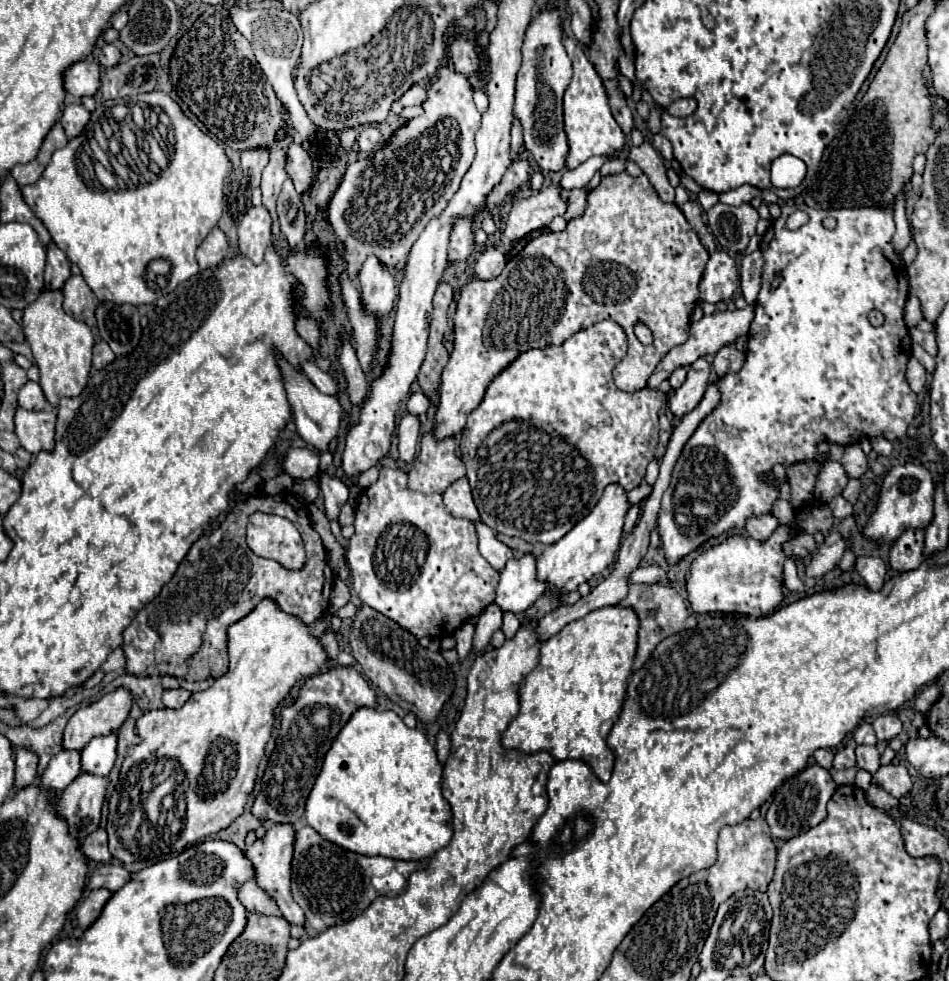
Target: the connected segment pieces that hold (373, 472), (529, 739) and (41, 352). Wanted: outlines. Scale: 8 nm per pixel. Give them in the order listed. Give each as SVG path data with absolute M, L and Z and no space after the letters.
M369 468L367 472L363 472L363 474L359 476L357 484L359 484L361 490L365 490L365 488L369 488L371 484L375 484L377 478L379 478L379 468Z
M609 606L609 608L601 608L601 612L591 612L589 616L569 622L557 636L549 638L547 642L541 644L541 654L539 654L539 664L527 674L525 682L519 688L519 714L515 716L515 720L509 724L509 728L503 732L503 748L509 750L513 746L517 746L517 752L521 754L535 754L541 750L547 750L555 760L579 760L583 758L583 762L589 764L589 768L593 770L593 774L601 780L607 782L611 778L611 770L613 770L613 752L609 750L605 738L611 730L611 726L615 724L619 712L621 712L621 704L625 698L625 688L627 688L627 678L631 674L631 664L633 664L633 652L637 646L637 616L633 616L633 612L629 612L629 608L617 608L617 606Z
M43 290L41 296L23 312L23 332L33 350L35 364L41 370L39 386L51 406L57 406L61 398L75 398L83 392L89 380L93 334L87 324L73 320L63 312L63 294L57 290Z

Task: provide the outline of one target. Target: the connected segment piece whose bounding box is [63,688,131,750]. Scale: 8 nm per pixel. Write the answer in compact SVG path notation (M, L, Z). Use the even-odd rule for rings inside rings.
M125 688L105 694L99 702L79 708L63 734L63 750L81 750L97 736L109 736L121 728L131 708L131 694Z

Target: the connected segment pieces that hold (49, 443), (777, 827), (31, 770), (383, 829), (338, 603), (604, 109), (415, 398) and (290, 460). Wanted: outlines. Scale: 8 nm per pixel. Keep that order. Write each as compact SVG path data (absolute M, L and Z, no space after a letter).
M23 410L15 412L15 434L19 436L21 446L31 452L53 452L53 436L55 436L55 420L57 414L53 410Z
M813 764L813 766L807 766L805 770L801 770L799 774L795 774L793 778L789 778L773 796L773 802L767 810L767 816L765 820L769 822L771 826L771 834L773 838L779 838L779 840L787 840L787 838L793 838L793 836L799 836L801 832L807 832L809 828L817 826L819 822L825 820L827 816L827 802L831 800L831 796L835 794L837 790L837 784L835 780L831 778L829 770L825 770L823 766L819 764Z
M27 750L15 752L15 790L21 790L35 782L37 770L37 756Z
M359 708L341 728L325 754L321 772L307 798L305 820L325 840L365 856L387 856L393 860L425 860L445 848L453 838L447 826L451 816L449 804L441 794L443 766L437 760L429 738L417 730L407 728L395 712L379 712L375 708Z
M337 580L331 590L331 610L335 612L337 608L345 606L347 602L351 602L351 588L343 580Z
M565 36L563 46L565 46L569 58L573 60L573 78L571 78L571 84L565 90L563 112L565 112L565 132L567 132L567 140L569 140L567 168L575 170L577 166L581 166L591 156L609 154L617 148L623 148L625 146L625 134L621 132L619 124L613 120L603 80L599 78L595 66L589 62L581 44L575 38Z
M415 392L411 398L409 398L409 402L407 402L407 410L411 412L411 414L425 414L427 412L427 408L429 408L429 398L423 394L423 392Z
M289 450L283 462L283 470L291 476L291 478L311 478L317 472L317 464L319 464L319 456L309 452L309 450Z

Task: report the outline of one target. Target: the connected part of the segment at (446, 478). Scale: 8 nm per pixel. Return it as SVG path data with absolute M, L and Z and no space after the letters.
M431 432L421 440L419 458L409 468L409 488L423 494L443 494L447 486L465 478L465 466L457 454L455 440L437 442Z

